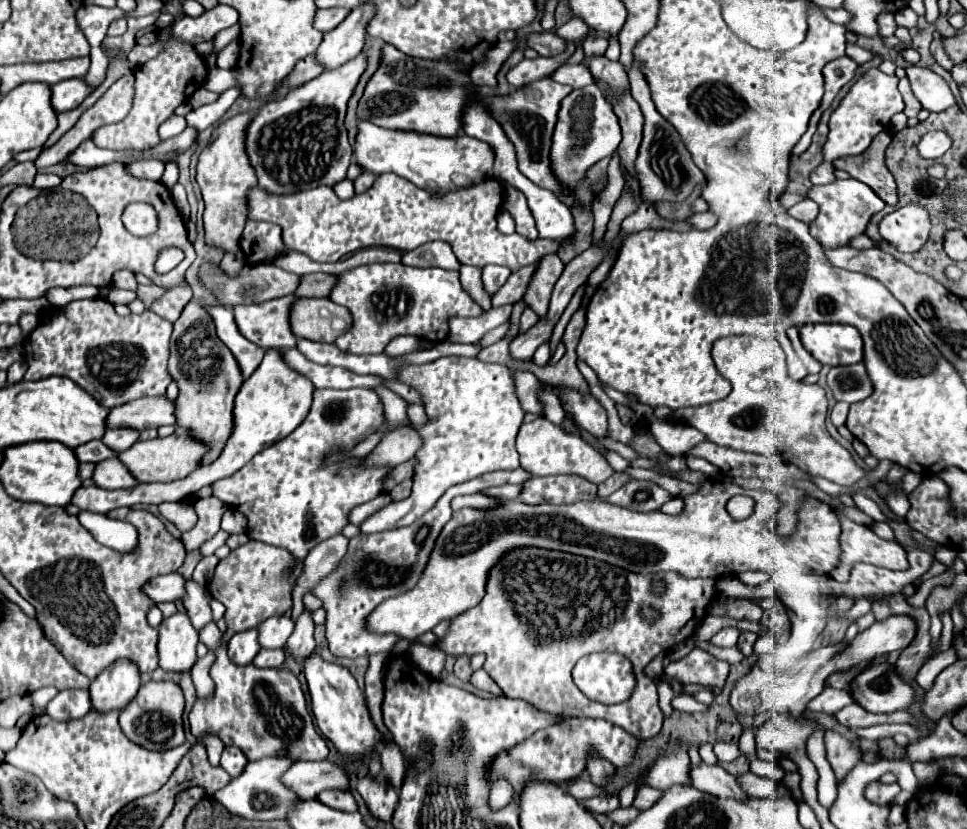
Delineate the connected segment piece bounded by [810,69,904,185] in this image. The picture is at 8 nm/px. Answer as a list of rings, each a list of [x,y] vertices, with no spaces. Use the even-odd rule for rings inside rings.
[[[868,69],[846,93],[846,97],[840,101],[838,109],[830,115],[830,133],[828,141],[824,145],[824,163],[816,169],[826,169],[815,171],[810,174],[812,185],[826,185],[836,180],[834,174],[834,159],[838,157],[848,157],[848,155],[860,155],[862,151],[868,149],[870,141],[880,133],[890,129],[890,119],[894,113],[900,113],[904,109],[902,95],[898,91],[898,77],[890,77],[882,73],[880,69]]]

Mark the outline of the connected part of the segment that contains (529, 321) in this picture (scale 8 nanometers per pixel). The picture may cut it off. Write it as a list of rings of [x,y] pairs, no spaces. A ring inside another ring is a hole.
[[[524,309],[524,313],[522,313],[522,317],[520,317],[520,333],[526,333],[530,327],[534,327],[538,323],[538,317],[536,317],[536,313],[532,313],[532,309]]]

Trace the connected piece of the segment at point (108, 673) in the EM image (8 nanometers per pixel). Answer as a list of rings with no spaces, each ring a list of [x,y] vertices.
[[[120,659],[112,663],[104,673],[100,673],[90,683],[90,703],[96,713],[122,711],[140,689],[140,673],[138,669]]]

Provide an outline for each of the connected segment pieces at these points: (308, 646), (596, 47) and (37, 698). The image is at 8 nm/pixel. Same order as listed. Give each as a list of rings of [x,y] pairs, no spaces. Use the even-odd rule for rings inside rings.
[[[304,611],[298,621],[296,621],[296,629],[294,633],[290,635],[288,639],[288,651],[292,653],[292,657],[298,661],[298,663],[304,663],[312,653],[314,653],[314,623],[310,619],[310,611]]]
[[[588,37],[584,41],[584,53],[590,57],[590,53],[604,53],[608,47],[608,41],[604,37]]]
[[[44,687],[44,689],[38,689],[36,693],[32,693],[32,705],[36,711],[44,711],[46,705],[56,697],[58,689],[52,689],[52,687]]]

